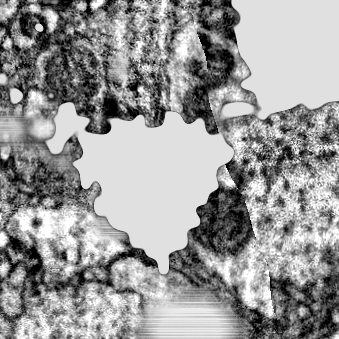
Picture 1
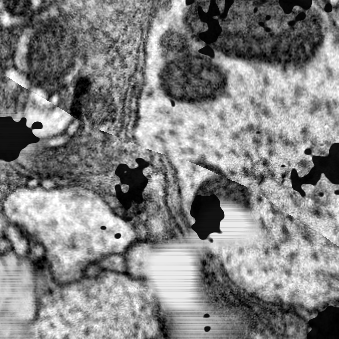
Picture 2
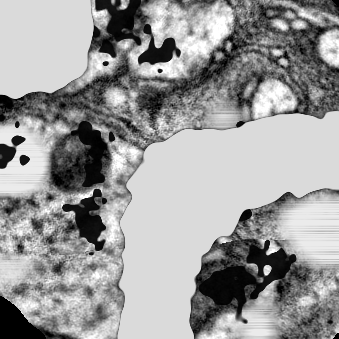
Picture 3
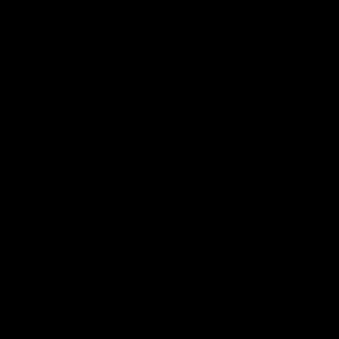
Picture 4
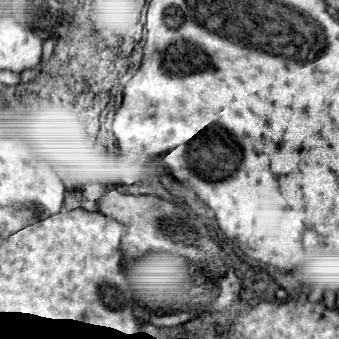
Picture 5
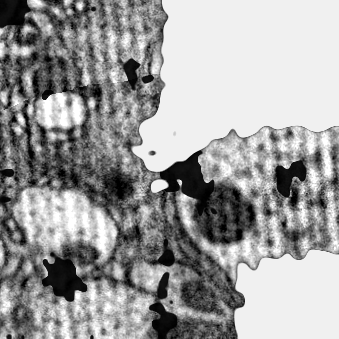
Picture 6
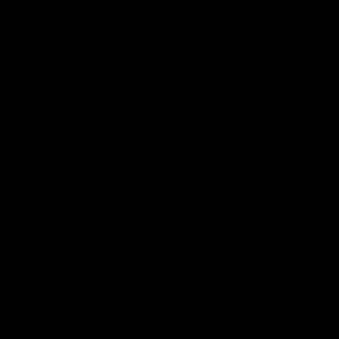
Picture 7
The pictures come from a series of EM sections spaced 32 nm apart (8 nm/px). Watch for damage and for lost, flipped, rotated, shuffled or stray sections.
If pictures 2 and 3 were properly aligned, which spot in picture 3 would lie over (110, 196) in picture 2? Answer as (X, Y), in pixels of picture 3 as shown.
(172, 89)

